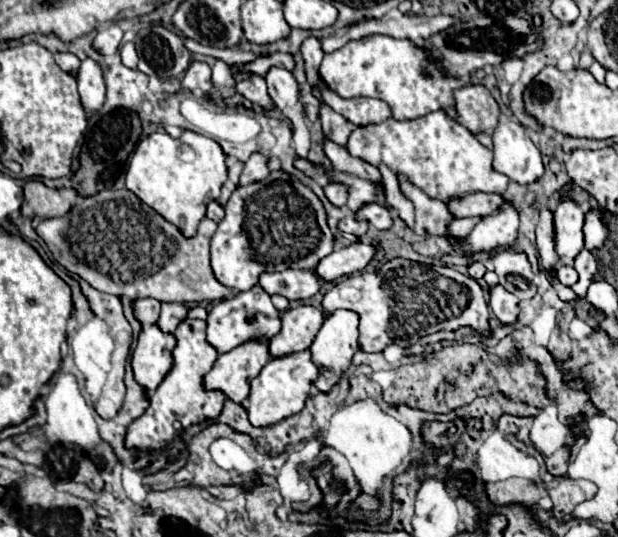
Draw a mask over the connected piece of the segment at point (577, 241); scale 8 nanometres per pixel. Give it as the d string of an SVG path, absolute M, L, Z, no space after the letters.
M562 200L554 212L554 242L560 258L574 260L584 248L584 212L572 200Z

